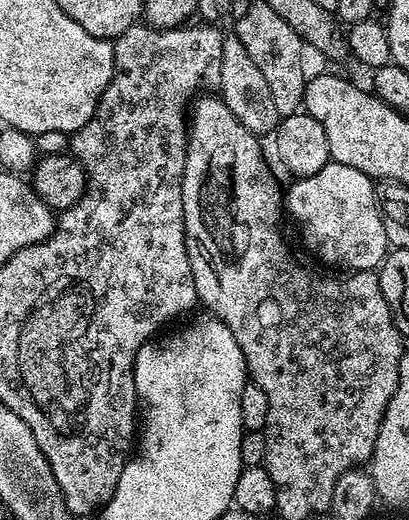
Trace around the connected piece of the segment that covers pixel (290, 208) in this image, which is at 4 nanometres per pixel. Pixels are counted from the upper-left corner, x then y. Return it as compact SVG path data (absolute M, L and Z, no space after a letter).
M329 161L321 172L308 178L292 181L292 186L285 190L285 210L299 221L299 230L303 233L303 242L323 262L332 262L343 266L344 271L374 271L386 259L389 243L385 236L385 224L381 220L376 183L365 172L349 164Z

